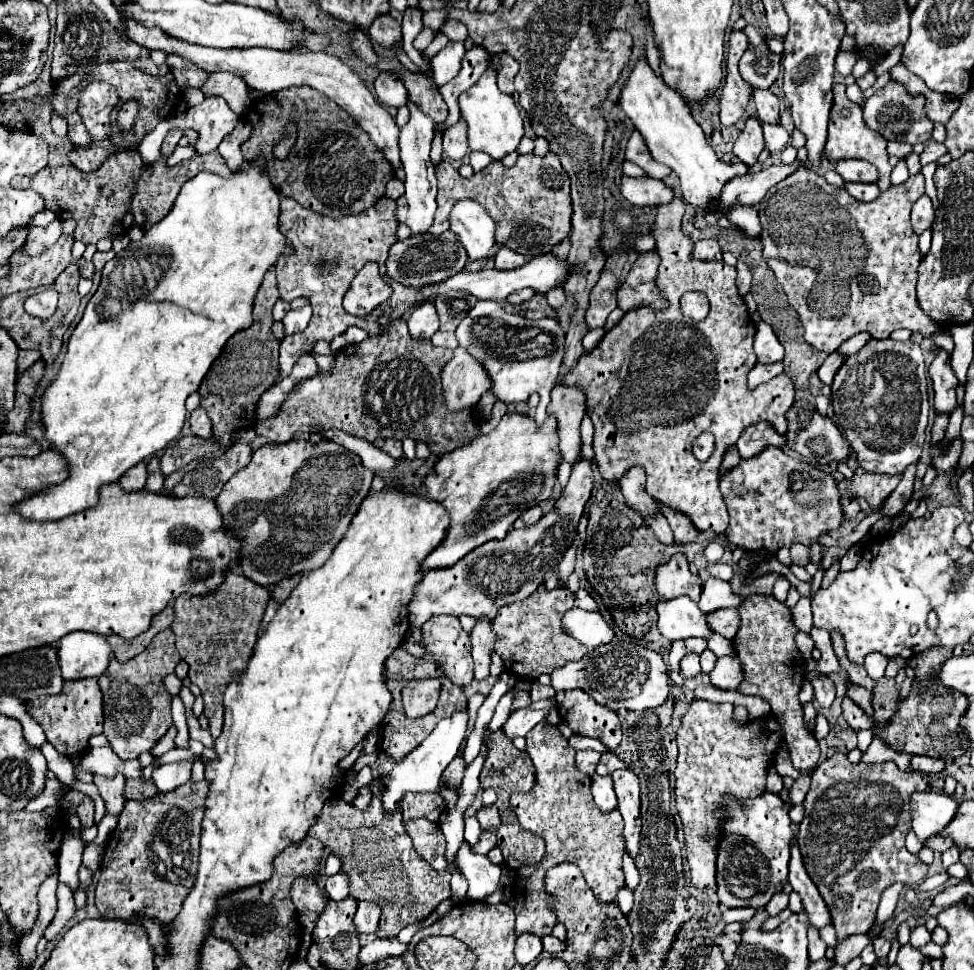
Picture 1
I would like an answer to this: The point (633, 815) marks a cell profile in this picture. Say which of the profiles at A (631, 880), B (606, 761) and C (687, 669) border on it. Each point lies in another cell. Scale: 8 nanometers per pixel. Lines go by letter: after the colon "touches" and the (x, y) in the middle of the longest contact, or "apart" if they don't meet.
A: touches (629, 856)
B: touches (620, 769)
C: apart

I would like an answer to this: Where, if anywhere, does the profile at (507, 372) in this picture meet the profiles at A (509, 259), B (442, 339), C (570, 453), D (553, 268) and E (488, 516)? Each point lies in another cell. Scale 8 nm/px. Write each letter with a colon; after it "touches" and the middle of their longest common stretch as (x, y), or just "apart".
A: apart
B: touches (456, 338)
C: touches (549, 399)
D: touches (488, 299)
E: touches (538, 422)

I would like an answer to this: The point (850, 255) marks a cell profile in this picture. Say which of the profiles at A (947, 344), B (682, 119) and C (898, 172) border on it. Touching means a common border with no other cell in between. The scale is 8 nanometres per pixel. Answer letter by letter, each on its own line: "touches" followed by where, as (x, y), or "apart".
A: touches (938, 332)
B: touches (759, 221)
C: touches (901, 182)

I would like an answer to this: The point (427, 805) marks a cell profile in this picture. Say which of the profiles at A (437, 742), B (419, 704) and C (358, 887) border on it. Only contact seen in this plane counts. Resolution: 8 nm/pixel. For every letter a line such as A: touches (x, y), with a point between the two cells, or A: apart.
A: touches (416, 793)
B: apart
C: touches (400, 812)

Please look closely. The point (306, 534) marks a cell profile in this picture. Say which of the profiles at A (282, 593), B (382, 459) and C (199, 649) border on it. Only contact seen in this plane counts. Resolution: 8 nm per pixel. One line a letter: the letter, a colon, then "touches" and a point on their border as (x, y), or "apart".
A: touches (285, 579)
B: touches (352, 452)
C: touches (250, 579)

